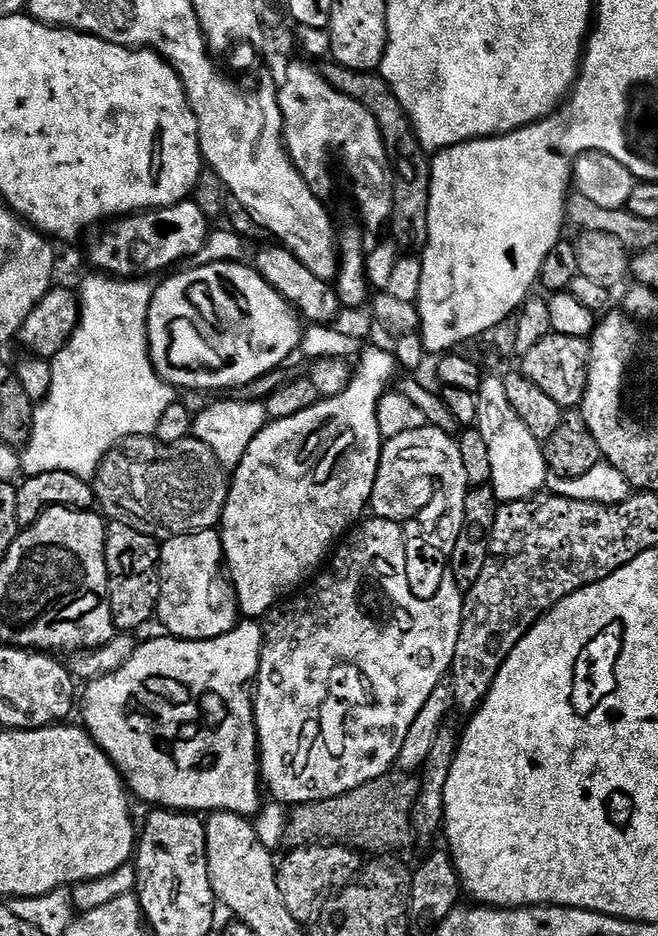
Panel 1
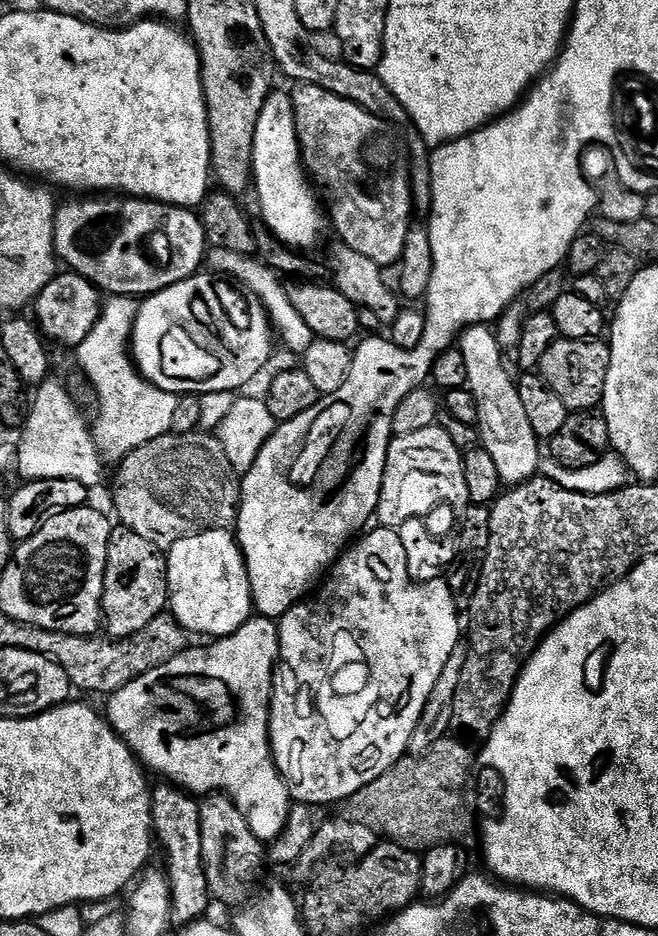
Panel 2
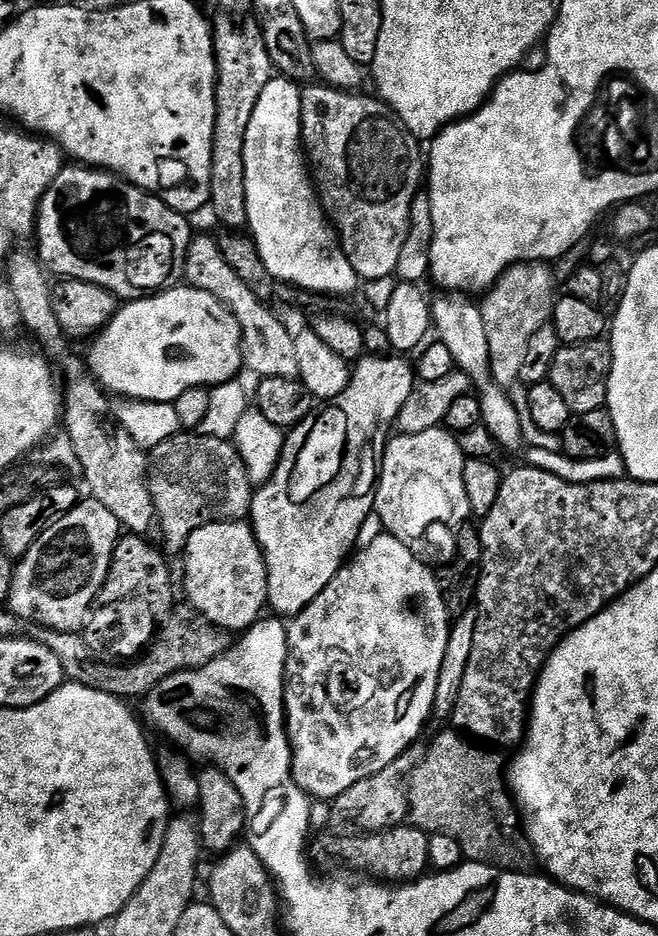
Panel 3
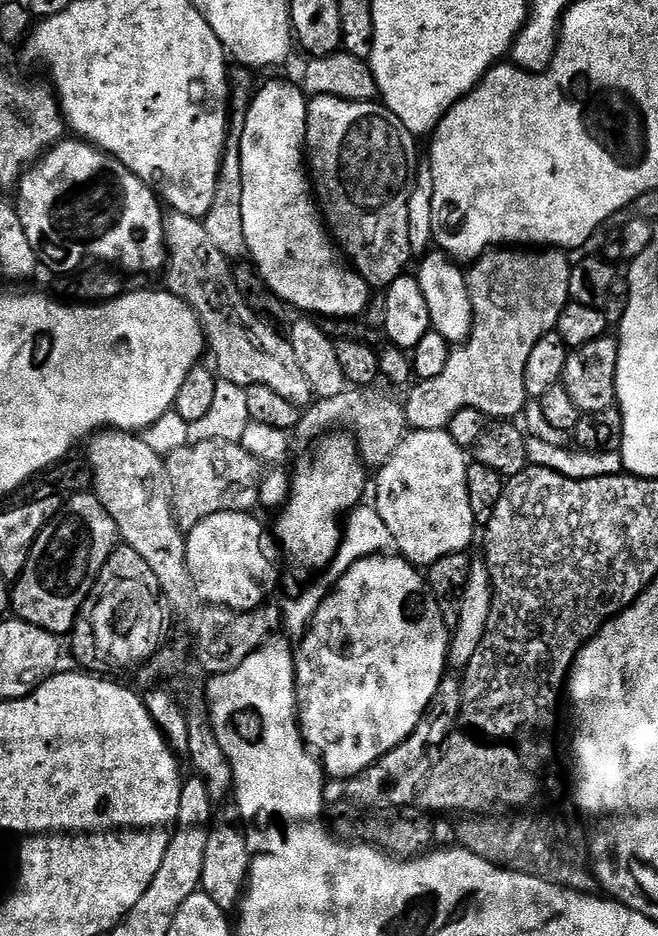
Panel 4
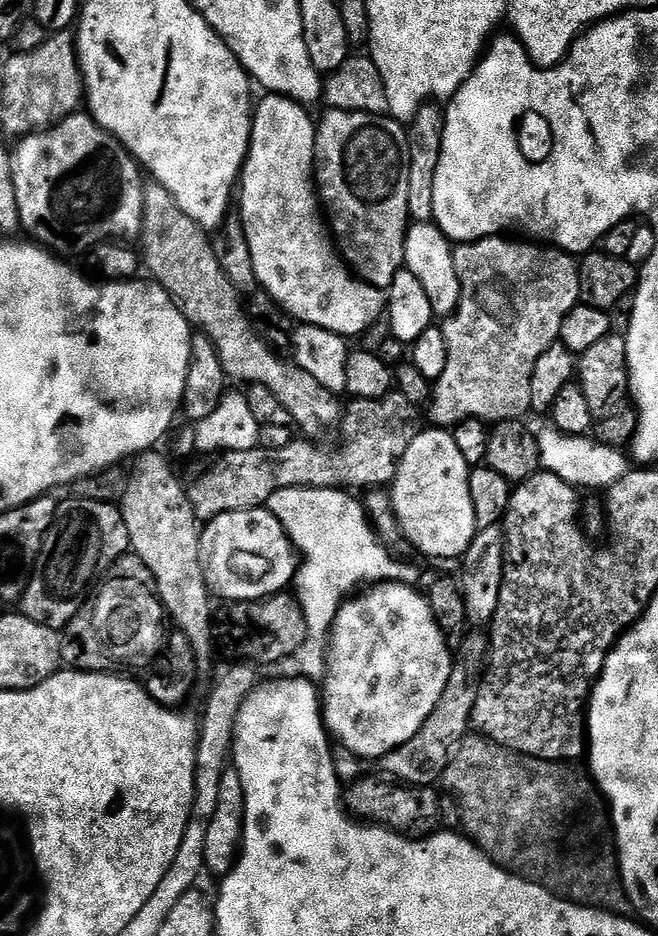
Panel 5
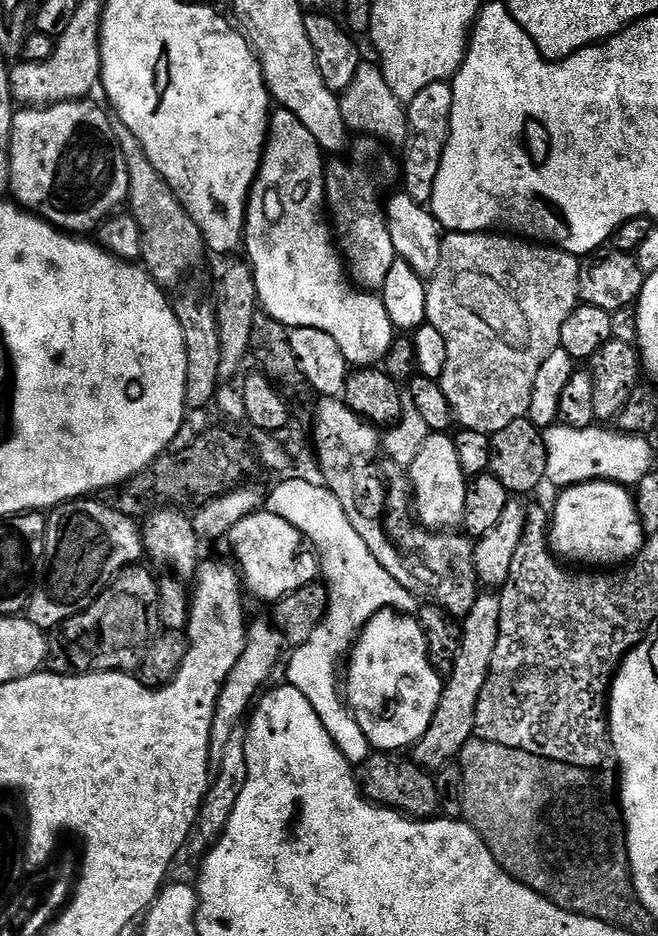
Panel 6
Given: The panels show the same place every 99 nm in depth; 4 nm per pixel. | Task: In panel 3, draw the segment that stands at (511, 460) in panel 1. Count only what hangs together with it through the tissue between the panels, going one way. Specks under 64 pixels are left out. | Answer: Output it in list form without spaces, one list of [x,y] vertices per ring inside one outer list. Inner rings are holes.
[[[440,294],[431,301],[432,323],[434,332],[439,343],[450,349],[450,354],[454,354],[456,366],[459,371],[467,376],[473,385],[476,384],[480,405],[482,406],[482,423],[490,434],[494,434],[496,441],[500,443],[501,449],[516,448],[524,440],[524,424],[522,412],[516,409],[516,404],[507,396],[505,389],[497,384],[492,378],[492,351],[490,342],[486,336],[486,322],[480,313],[480,304],[471,304],[469,297],[464,294]]]

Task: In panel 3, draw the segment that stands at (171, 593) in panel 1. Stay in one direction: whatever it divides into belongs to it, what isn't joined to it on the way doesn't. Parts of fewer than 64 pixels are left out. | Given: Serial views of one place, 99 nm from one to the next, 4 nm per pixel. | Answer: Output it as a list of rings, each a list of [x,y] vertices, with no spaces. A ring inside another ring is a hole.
[[[223,520],[220,524],[207,524],[190,534],[182,553],[184,559],[184,592],[187,603],[219,628],[227,628],[233,634],[243,633],[261,619],[268,603],[268,571],[264,555],[251,523],[239,520]]]

